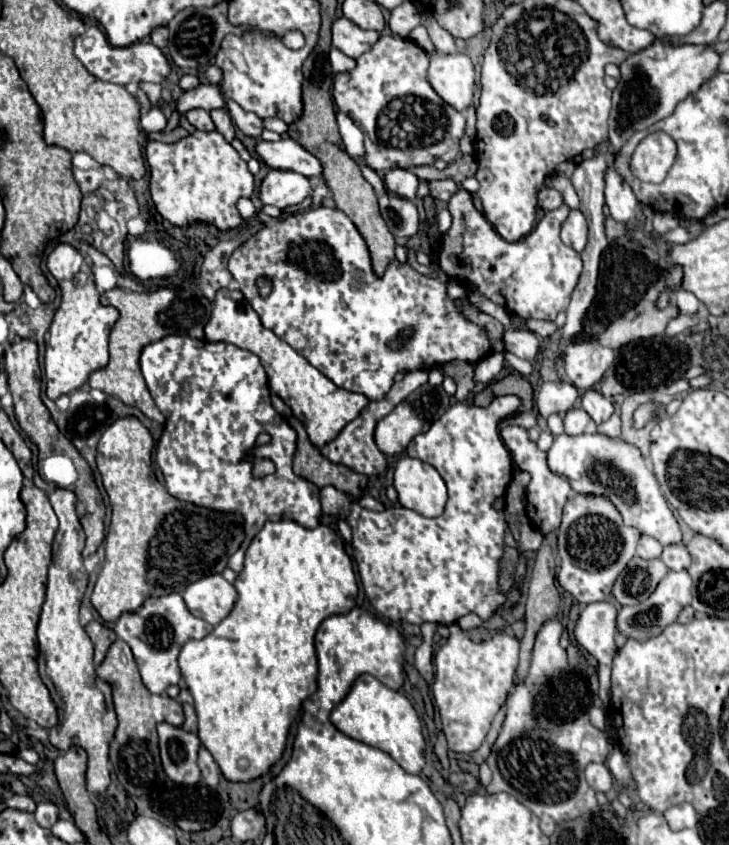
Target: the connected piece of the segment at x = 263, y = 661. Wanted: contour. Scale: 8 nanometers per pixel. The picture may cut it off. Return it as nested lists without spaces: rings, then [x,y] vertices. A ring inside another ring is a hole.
[[[278,520],[266,522],[252,538],[246,550],[244,570],[238,574],[234,588],[238,600],[232,612],[216,626],[216,634],[212,630],[206,638],[186,642],[180,650],[178,664],[194,698],[200,742],[210,750],[226,780],[248,782],[268,772],[282,756],[292,720],[302,702],[316,692],[316,630],[324,618],[348,614],[356,606],[358,582],[344,550],[344,540],[330,526],[304,528],[294,520]]]

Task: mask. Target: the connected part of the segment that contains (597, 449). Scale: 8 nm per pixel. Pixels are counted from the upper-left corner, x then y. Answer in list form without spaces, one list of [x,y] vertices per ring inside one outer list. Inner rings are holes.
[[[560,434],[554,438],[552,448],[548,450],[548,466],[554,474],[566,476],[570,486],[580,494],[600,494],[610,498],[620,510],[624,524],[634,526],[642,534],[656,538],[662,546],[682,542],[680,526],[668,508],[664,494],[656,482],[656,476],[648,468],[636,446],[630,446],[622,440],[612,440],[602,434],[582,434],[568,436]]]

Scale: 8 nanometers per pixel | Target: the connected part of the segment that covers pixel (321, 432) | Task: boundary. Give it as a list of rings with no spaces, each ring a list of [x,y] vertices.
[[[222,288],[216,292],[216,300],[212,303],[211,315],[204,332],[206,332],[206,340],[210,342],[228,342],[238,348],[250,350],[260,358],[268,376],[270,392],[278,394],[292,408],[293,415],[300,418],[302,424],[306,426],[310,442],[318,448],[332,442],[340,434],[340,430],[348,422],[352,422],[360,414],[360,410],[370,402],[364,394],[334,386],[332,380],[328,380],[290,344],[280,340],[272,330],[264,328],[258,314],[252,310],[246,298],[236,290]]]

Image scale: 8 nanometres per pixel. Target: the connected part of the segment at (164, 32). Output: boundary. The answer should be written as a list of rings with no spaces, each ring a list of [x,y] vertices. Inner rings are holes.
[[[166,26],[154,28],[152,34],[150,34],[150,38],[152,38],[152,42],[154,42],[158,48],[164,48],[166,42],[168,42],[168,28],[166,28]]]

